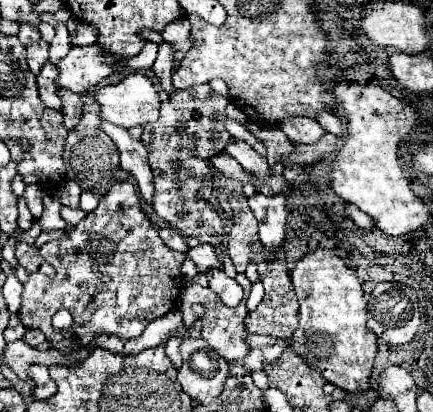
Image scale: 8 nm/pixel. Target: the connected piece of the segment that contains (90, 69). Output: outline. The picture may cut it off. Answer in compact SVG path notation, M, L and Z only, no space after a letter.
M99 45L71 47L57 67L57 87L73 93L93 93L97 85L113 73L109 59L105 59L105 51Z

